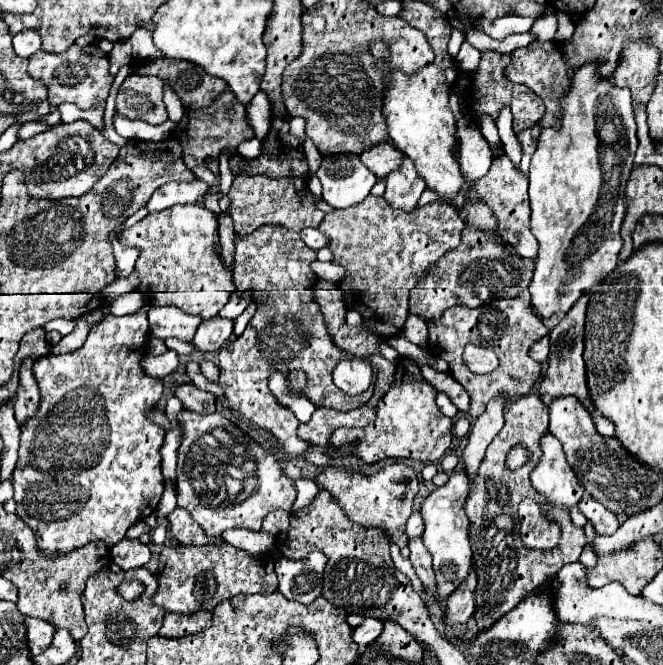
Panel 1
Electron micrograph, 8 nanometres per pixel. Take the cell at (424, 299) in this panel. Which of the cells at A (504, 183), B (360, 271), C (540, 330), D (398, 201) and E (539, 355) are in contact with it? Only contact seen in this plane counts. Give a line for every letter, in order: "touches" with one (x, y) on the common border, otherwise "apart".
A: touches (523, 256)
B: touches (433, 263)
C: touches (477, 306)
D: apart
E: apart

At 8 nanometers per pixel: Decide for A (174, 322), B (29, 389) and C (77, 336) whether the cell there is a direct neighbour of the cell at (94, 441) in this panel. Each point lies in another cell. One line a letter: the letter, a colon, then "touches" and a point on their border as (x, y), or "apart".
A: touches (147, 321)
B: touches (34, 375)
C: touches (75, 350)

